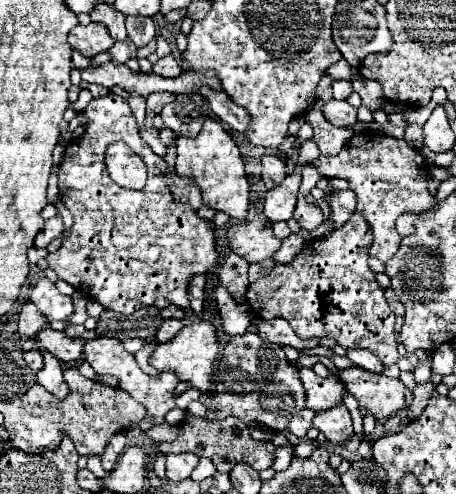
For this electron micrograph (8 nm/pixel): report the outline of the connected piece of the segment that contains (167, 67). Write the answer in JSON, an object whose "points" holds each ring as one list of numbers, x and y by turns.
{"points":[[167,55,167,57,161,57,157,61,157,69,153,69,157,75,163,75,163,77,177,77,179,73,183,73,183,69,179,67,179,63,175,61,173,55]]}

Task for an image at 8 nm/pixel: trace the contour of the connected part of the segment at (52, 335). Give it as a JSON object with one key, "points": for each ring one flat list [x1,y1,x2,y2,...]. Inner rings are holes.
{"points":[[45,327,39,331,39,341,53,357,63,363,75,363,83,359,83,339,71,339,63,331,53,331]]}

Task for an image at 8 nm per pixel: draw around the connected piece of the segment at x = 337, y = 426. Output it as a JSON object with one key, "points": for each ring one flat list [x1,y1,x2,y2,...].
{"points":[[343,405,317,413,313,419,313,427,319,429,333,445,343,445,353,435,351,415]]}

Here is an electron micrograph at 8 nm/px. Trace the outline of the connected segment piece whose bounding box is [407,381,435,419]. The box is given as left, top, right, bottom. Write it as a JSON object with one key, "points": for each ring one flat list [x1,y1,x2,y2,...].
{"points":[[427,381,423,385,417,385,413,389,413,405,407,409,409,419,415,419,415,417,419,417,423,413,423,409,427,407,427,401,431,399,433,391,435,391,435,385,431,381]]}

